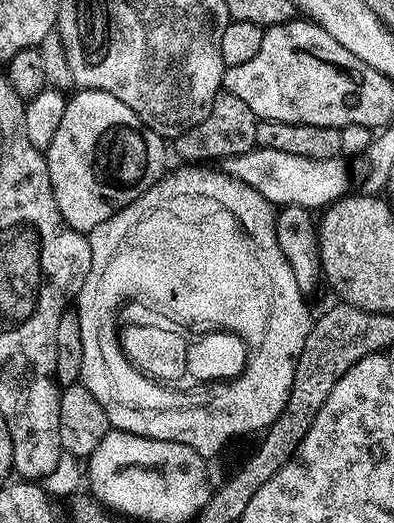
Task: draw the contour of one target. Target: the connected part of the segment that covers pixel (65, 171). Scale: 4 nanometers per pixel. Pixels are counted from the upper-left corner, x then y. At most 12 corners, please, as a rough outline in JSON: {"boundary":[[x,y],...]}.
{"boundary":[[118,96],[68,98],[46,157],[87,235],[165,177],[164,146]]}

